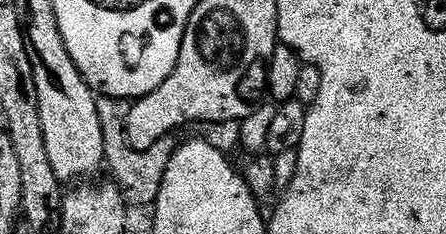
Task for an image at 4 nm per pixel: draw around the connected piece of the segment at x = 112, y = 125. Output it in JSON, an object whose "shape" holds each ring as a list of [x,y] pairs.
{"shape":[[[97,97],[97,110],[103,127],[103,147],[105,148],[105,161],[107,167],[117,176],[116,182],[125,194],[126,202],[133,205],[152,206],[156,202],[159,191],[163,187],[163,177],[167,175],[167,165],[175,155],[179,141],[176,136],[170,135],[159,139],[159,143],[151,143],[146,149],[136,149],[129,145],[125,134],[125,124],[129,118],[128,100],[120,97]]]}

